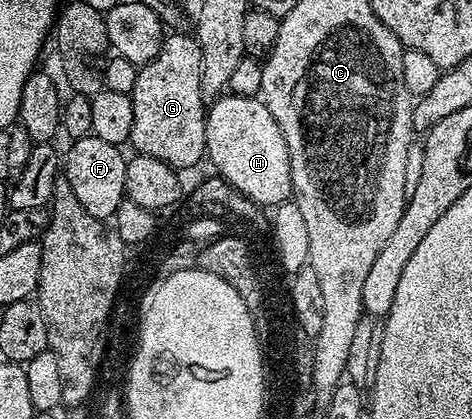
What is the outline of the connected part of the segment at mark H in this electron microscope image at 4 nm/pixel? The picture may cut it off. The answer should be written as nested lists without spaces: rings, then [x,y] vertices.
[[[222,95],[208,105],[205,114],[205,151],[222,177],[228,180],[247,199],[260,206],[276,206],[284,204],[293,196],[291,182],[291,162],[287,154],[287,142],[283,138],[283,130],[279,130],[279,122],[271,118],[271,110],[257,96]]]

